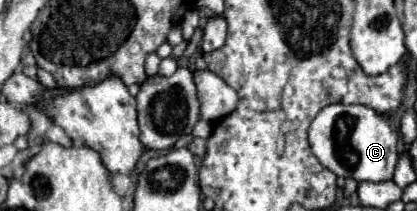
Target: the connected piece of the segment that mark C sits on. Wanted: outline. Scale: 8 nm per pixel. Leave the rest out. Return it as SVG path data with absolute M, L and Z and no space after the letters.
M326 106L310 124L308 140L320 164L332 170L336 176L352 176L356 182L384 182L392 180L394 176L394 168L398 162L396 124L392 122L392 118L380 116L368 106Z

